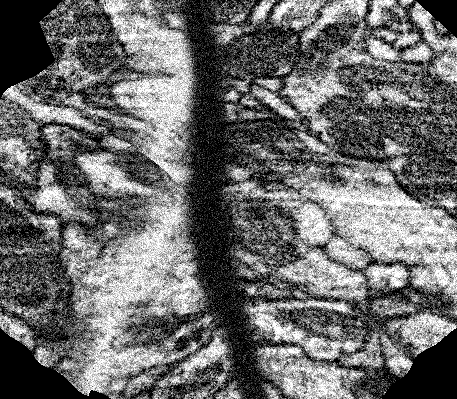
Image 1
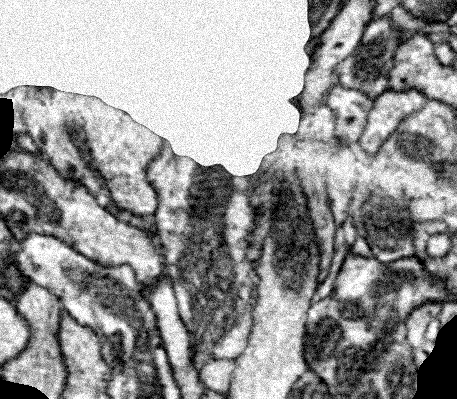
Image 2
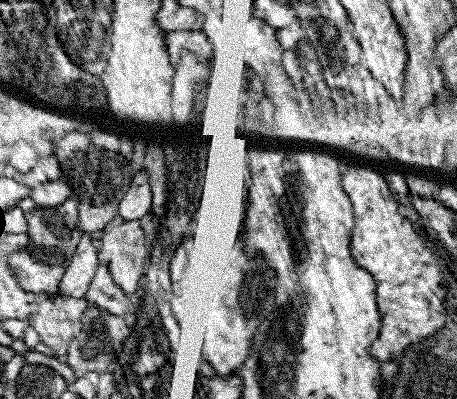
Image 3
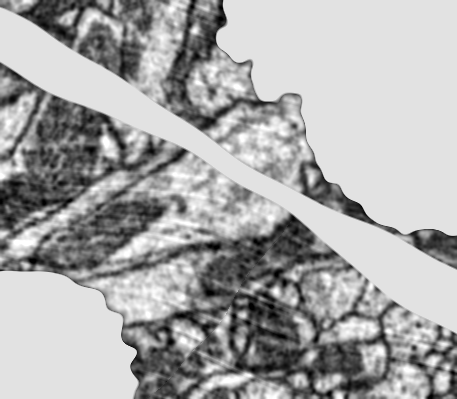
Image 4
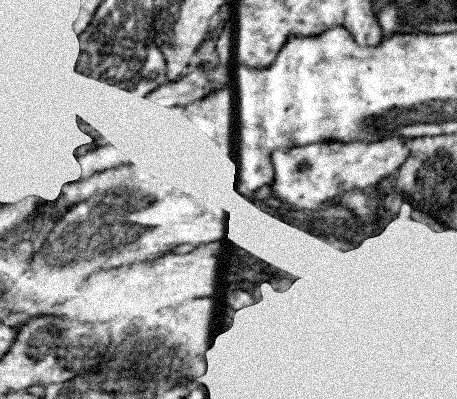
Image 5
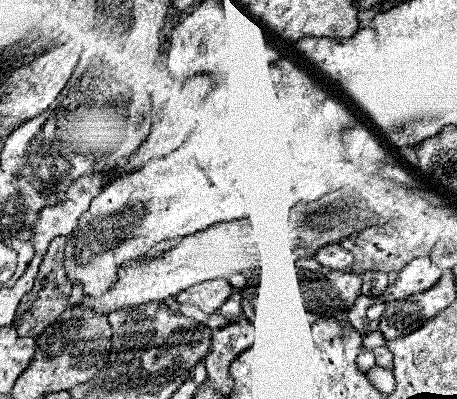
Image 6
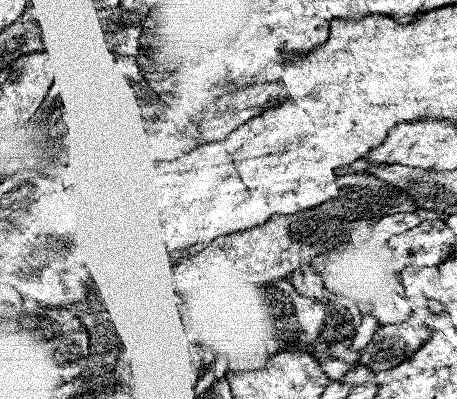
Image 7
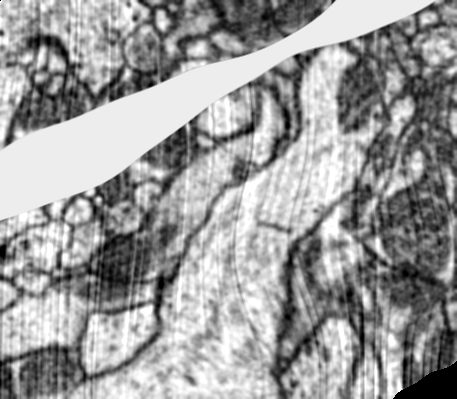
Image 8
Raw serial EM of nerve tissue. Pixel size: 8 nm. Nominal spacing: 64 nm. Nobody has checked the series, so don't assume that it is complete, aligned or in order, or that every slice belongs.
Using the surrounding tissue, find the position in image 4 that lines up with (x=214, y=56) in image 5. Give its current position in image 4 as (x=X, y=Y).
(x=185, y=97)

